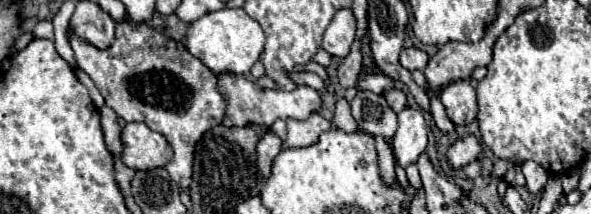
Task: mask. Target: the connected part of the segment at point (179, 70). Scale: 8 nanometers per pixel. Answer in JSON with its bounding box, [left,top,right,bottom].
[67,22,225,188]

